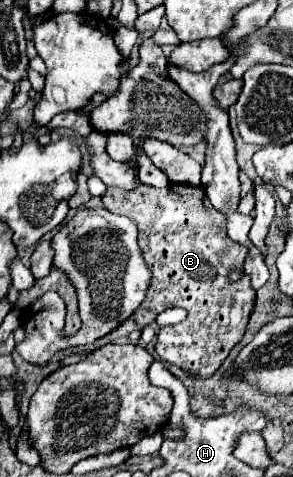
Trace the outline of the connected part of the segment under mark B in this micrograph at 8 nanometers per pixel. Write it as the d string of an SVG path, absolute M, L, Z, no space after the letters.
M136 179L136 187L132 191L120 189L120 187L108 187L102 195L102 203L106 209L118 215L126 215L132 219L140 231L138 245L142 249L142 257L152 271L152 281L146 293L146 299L140 303L136 313L132 315L132 321L138 327L150 325L152 319L170 307L184 307L188 309L188 317L183 322L172 326L161 327L157 334L155 350L158 356L180 367L194 379L208 379L216 373L216 369L224 363L230 349L242 339L244 329L248 325L250 313L254 309L254 289L250 285L250 277L246 281L230 285L228 271L232 267L242 269L248 247L232 241L226 233L226 217L212 207L208 201L208 195L204 193L202 185L182 185L182 183L170 183L164 189L156 189L150 185L144 185L140 179Z

